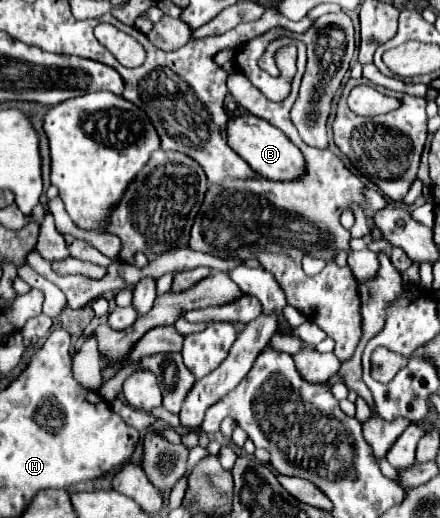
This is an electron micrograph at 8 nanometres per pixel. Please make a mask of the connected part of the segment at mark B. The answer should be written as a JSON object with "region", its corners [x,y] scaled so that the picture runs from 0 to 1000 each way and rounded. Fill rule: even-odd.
{"region":[[[561,218],[548,226],[520,226],[516,234],[516,276],[520,284],[548,299],[561,319],[593,342],[616,346],[616,349],[657,349],[670,342],[689,338],[689,299],[684,292],[620,241],[611,241],[607,234]]]}

